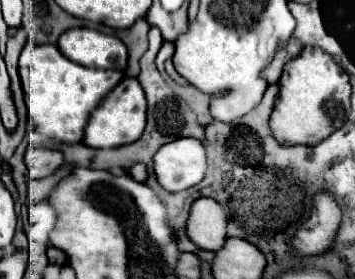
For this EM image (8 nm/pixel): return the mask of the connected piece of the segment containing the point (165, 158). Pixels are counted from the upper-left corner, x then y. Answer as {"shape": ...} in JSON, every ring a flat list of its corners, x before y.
{"shape":[[199,139,171,141,155,155,155,175,167,191,183,191,197,185,205,171,207,157]]}

